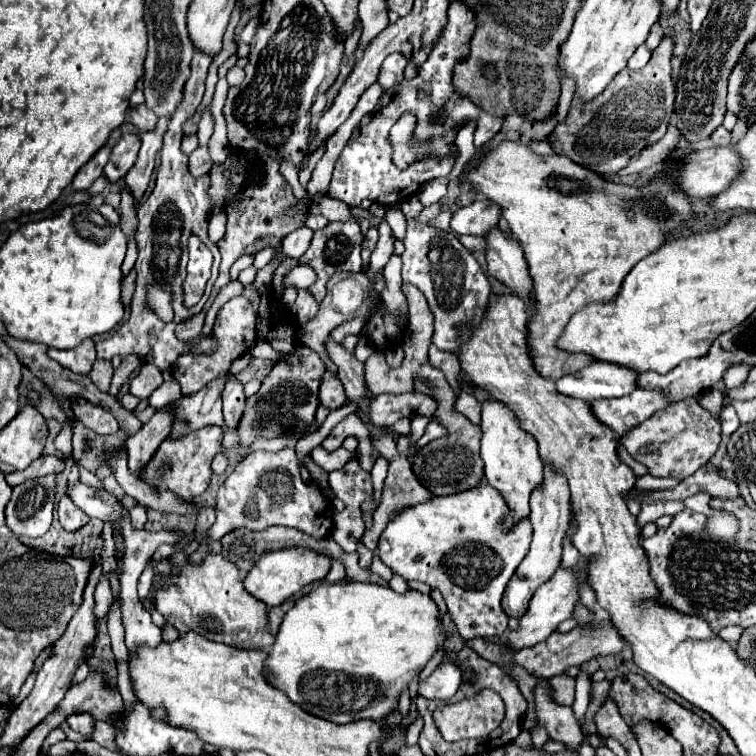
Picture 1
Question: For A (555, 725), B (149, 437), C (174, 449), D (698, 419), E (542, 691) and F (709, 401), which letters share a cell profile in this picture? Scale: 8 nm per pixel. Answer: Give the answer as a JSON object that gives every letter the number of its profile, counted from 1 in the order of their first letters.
{"A":1,"B":2,"C":3,"D":4,"E":1,"F":5}

